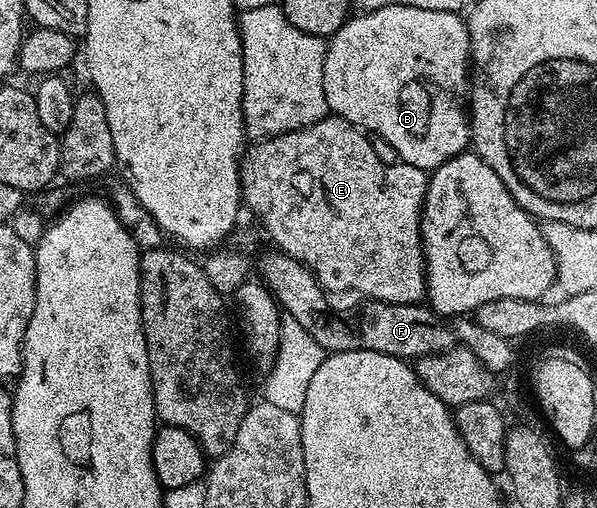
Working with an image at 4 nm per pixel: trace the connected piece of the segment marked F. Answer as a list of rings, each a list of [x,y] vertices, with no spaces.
[[[272,251],[261,256],[265,287],[277,301],[282,313],[300,324],[326,353],[378,352],[397,356],[406,362],[416,362],[420,356],[448,352],[454,347],[452,327],[424,303],[385,304],[382,300],[369,300],[366,303],[365,320],[360,320],[357,316],[340,316],[337,312],[329,312],[330,297],[312,270],[283,251]]]

